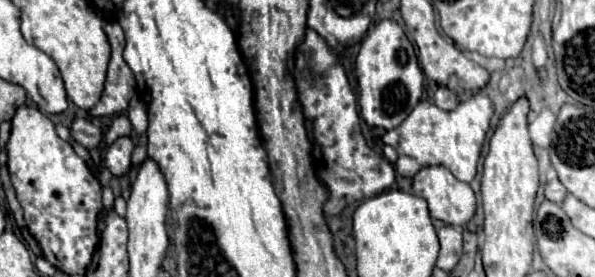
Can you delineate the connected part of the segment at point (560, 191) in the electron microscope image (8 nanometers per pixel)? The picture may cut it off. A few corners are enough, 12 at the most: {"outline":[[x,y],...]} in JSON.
{"outline":[[557,178],[545,186],[545,198],[563,204],[567,196]]}

